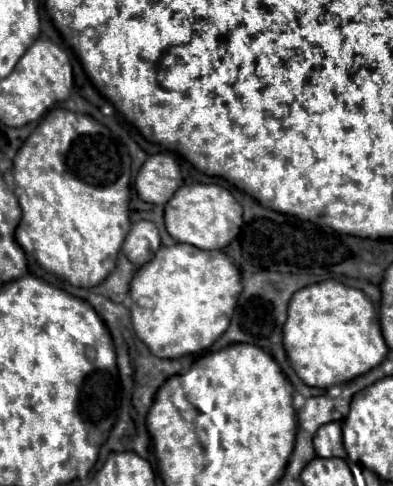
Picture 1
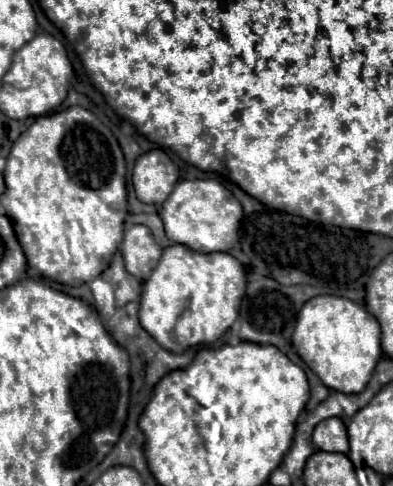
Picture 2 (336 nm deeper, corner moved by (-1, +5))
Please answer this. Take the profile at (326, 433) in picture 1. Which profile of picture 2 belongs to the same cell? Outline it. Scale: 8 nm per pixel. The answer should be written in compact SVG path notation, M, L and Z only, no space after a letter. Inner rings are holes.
M327 418L325 422L319 422L313 432L313 442L319 450L325 452L349 452L347 428L341 418Z

